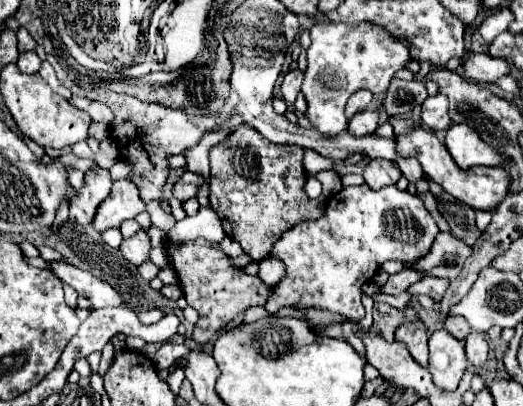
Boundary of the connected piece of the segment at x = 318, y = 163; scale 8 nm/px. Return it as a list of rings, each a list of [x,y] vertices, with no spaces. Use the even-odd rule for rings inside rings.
[[[304,149],[304,169],[308,175],[316,175],[320,171],[332,171],[334,163],[330,159],[324,159],[320,155],[316,155],[310,149]]]

